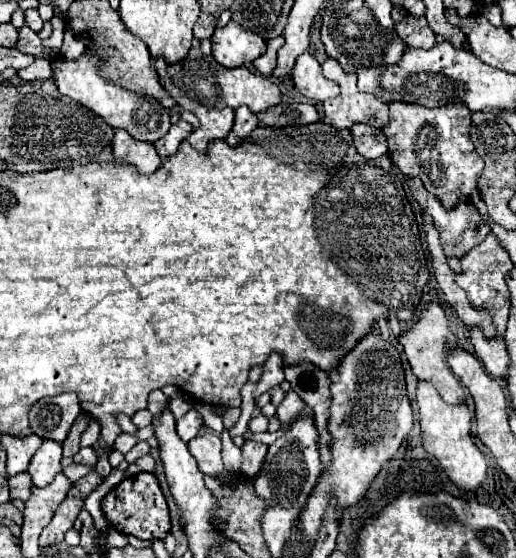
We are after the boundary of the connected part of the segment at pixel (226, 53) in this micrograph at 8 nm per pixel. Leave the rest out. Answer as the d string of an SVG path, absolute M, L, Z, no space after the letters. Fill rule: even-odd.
M229 21L225 27L217 27L211 37L211 53L223 67L241 67L251 65L257 57L265 53L265 41L237 25L235 21Z

